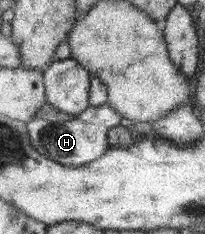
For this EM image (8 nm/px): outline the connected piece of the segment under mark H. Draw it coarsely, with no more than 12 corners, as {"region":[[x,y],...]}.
{"region":[[89,105],[71,121],[25,123],[36,153],[78,167],[110,147],[120,114]]}

